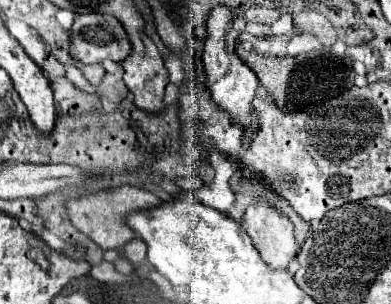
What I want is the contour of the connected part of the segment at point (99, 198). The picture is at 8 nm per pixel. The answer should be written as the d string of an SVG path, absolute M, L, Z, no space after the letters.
M124 185L118 189L98 191L92 195L84 195L80 199L72 199L66 203L66 209L68 209L66 213L78 231L82 231L86 237L90 237L94 243L98 243L106 251L106 249L122 249L128 241L132 241L136 237L136 233L126 225L126 217L130 213L150 211L162 203L164 201L160 197L156 197L154 193L150 193L146 189Z

